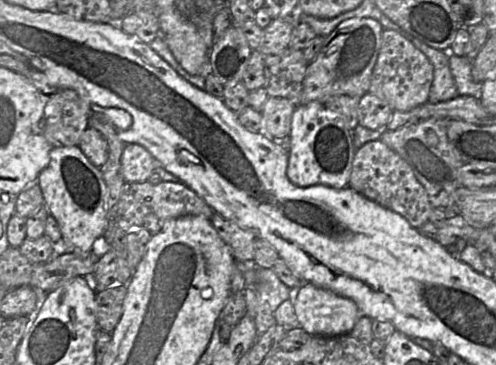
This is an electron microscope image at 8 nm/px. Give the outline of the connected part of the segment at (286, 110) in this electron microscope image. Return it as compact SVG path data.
M268 96L260 110L261 133L269 138L288 136L295 108L296 105L285 98Z

